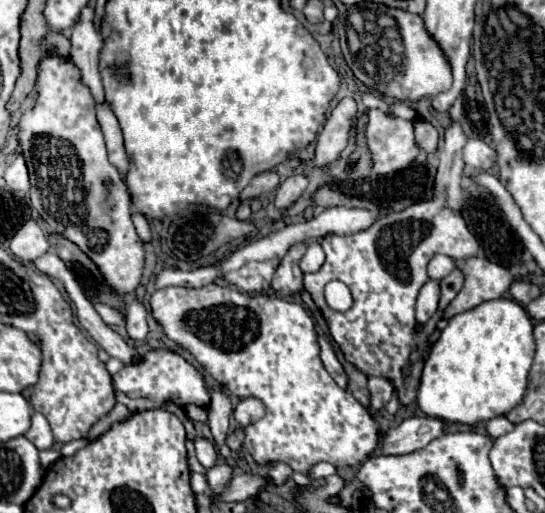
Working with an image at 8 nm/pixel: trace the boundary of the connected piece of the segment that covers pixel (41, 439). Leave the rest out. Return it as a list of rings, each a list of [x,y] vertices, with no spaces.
[[[36,412],[36,414],[32,416],[32,426],[30,426],[30,430],[26,432],[26,438],[32,440],[32,444],[36,444],[38,450],[48,450],[48,448],[52,448],[52,444],[54,444],[54,440],[52,440],[52,430],[50,430],[48,420],[46,420],[40,412]]]

